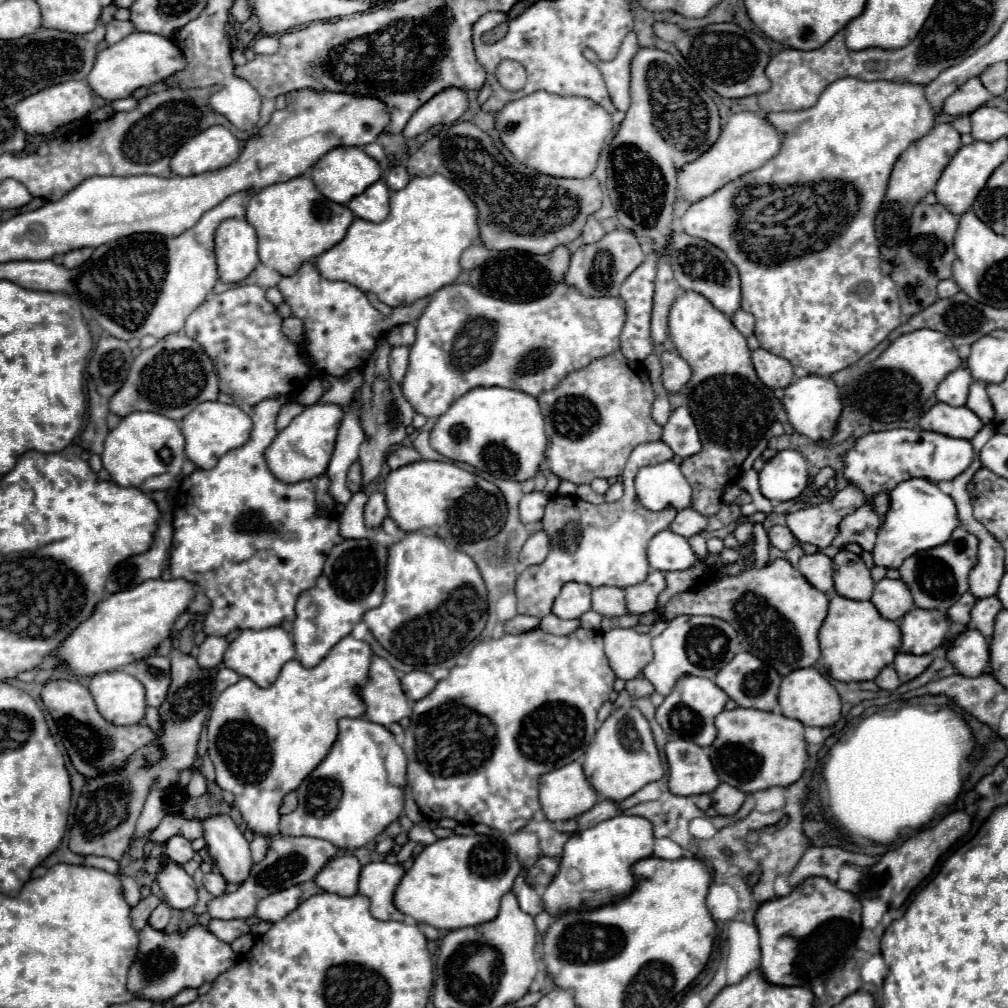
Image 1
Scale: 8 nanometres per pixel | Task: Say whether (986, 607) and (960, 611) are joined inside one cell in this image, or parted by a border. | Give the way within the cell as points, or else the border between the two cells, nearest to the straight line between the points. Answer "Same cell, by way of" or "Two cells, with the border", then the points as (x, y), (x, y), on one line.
Two cells, with the border (970, 626), (970, 612), (972, 611), (972, 608), (974, 607), (974, 604), (976, 603), (977, 599)

